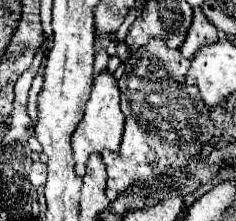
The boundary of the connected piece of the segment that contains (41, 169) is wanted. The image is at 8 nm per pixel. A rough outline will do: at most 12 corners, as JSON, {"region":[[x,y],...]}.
{"region":[[34,162],[28,178],[34,186],[46,182],[46,164]]}

